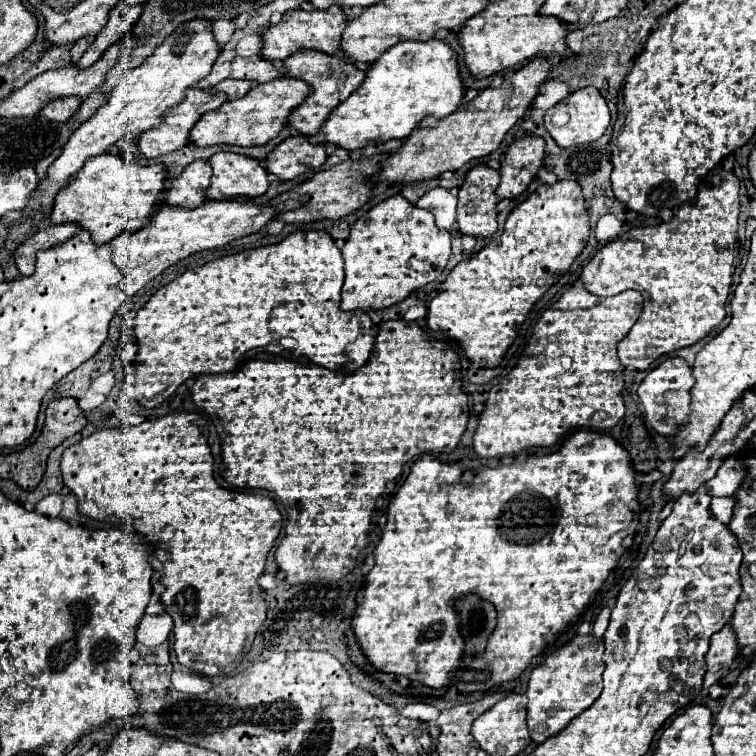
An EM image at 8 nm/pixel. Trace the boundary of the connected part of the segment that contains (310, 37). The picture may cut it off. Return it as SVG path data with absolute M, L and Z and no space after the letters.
M329 6L327 10L311 10L311 12L305 12L305 10L285 12L277 24L271 24L269 28L263 30L261 56L265 60L279 62L303 48L313 48L325 54L337 54L341 46L341 32L345 30L345 24L347 24L347 18L339 6Z

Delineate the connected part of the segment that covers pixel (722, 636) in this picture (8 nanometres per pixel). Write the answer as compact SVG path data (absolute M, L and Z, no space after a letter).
M727 624L711 638L711 648L707 654L707 674L705 674L705 682L703 682L705 690L711 684L719 682L729 672L737 654L739 654L739 646L737 646L735 632L733 632L731 624Z

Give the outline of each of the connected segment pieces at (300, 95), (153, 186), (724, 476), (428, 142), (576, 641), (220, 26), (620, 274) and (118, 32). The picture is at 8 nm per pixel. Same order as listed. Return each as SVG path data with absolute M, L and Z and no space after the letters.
M275 78L267 84L257 84L243 98L235 102L225 102L217 110L207 112L199 118L195 128L189 134L189 142L195 146L213 146L213 144L233 144L233 146L261 146L275 138L281 128L287 126L287 116L291 110L307 98L309 86L303 80L295 78Z
M113 154L93 156L69 180L69 184L57 192L49 222L75 222L81 228L89 230L91 240L95 240L95 244L105 244L119 232L135 232L149 222L151 214L159 208L159 196L165 188L165 176L167 174L163 164L139 166Z
M729 456L721 468L717 470L715 478L709 480L709 484L705 486L713 496L733 496L735 490L739 488L739 484L743 482L745 476L745 468L741 464L741 458Z
M531 60L515 74L503 80L499 88L485 88L471 102L465 102L447 118L425 118L413 134L405 140L405 144L393 152L387 160L383 160L381 180L389 182L421 182L441 176L443 172L455 172L465 166L473 158L483 158L495 152L503 140L503 136L515 126L517 120L525 116L525 112L533 106L535 96L539 94L539 86L549 80L553 64L549 60Z
M575 636L565 646L555 650L545 664L531 672L527 684L527 724L531 740L541 744L555 732L563 730L575 716L587 710L601 694L601 674L605 670L603 662L603 640L589 636Z
M215 20L213 22L213 34L221 44L227 42L233 32L235 32L235 20Z
M715 168L701 182L695 204L683 204L677 210L677 214L671 218L671 222L659 226L633 228L625 232L621 238L603 246L583 268L581 282L595 296L613 296L623 290L639 290L641 296L645 298L643 312L637 324L625 336L625 340L617 344L617 356L623 366L631 366L635 370L649 370L651 360L657 360L673 350L695 344L697 340L705 338L725 318L725 302L733 282L731 276L733 276L733 258L735 258L737 216L739 216L739 180L733 172Z
M117 4L107 18L107 24L103 26L103 32L99 32L99 36L95 36L95 42L91 44L91 48L81 56L81 60L77 62L77 66L87 68L91 64L95 64L99 60L99 56L115 42L119 42L139 20L143 12L143 6L129 6L129 4Z

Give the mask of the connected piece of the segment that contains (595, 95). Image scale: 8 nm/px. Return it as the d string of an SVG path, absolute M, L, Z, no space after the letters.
M587 86L569 94L565 100L557 102L553 108L545 112L545 128L553 136L553 140L563 148L585 144L585 142L595 142L597 138L603 136L609 122L611 122L611 116L609 116L607 102L595 86Z

